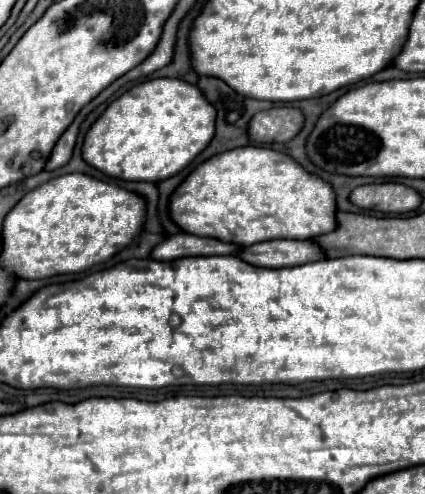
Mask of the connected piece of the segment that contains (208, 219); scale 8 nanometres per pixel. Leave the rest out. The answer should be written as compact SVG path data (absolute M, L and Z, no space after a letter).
M238 147L198 165L170 199L172 219L192 235L214 237L242 247L272 239L312 239L336 229L336 193L330 183L308 173L288 153L268 147Z

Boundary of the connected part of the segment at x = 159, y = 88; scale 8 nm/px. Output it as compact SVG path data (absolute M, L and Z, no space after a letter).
M150 79L132 87L100 115L100 119L86 133L82 151L84 159L92 167L110 177L126 181L160 183L184 171L210 145L214 135L216 135L216 107L204 97L200 87L180 79Z

